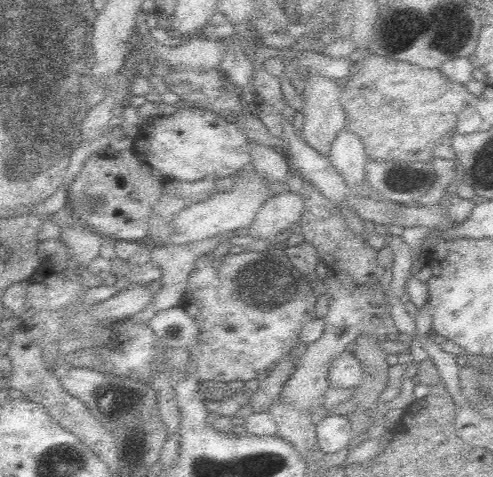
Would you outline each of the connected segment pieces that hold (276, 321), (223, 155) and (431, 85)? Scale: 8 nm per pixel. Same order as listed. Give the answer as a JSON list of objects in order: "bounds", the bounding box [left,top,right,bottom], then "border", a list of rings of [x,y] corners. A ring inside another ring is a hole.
[{"bounds":[180,250,320,383],"border":[[[242,250],[238,254],[228,254],[224,256],[222,261],[214,261],[210,259],[210,254],[204,256],[196,262],[194,271],[188,280],[188,286],[183,296],[183,301],[180,306],[184,307],[194,319],[196,323],[200,325],[200,338],[198,338],[198,344],[196,348],[190,350],[190,362],[188,362],[188,374],[196,377],[199,382],[204,381],[216,381],[220,383],[229,383],[235,380],[242,380],[244,382],[250,382],[250,380],[260,380],[268,372],[268,368],[273,367],[277,362],[286,359],[289,356],[290,350],[300,343],[299,334],[300,329],[309,320],[312,320],[318,314],[314,308],[316,304],[316,298],[320,295],[320,292],[316,289],[312,282],[308,281],[306,276],[303,276],[298,269],[296,269],[286,259],[276,256],[262,256],[262,252],[248,252],[248,250]]]},{"bounds":[129,108,251,182],"border":[[[180,108],[174,114],[163,116],[155,114],[147,122],[139,126],[139,134],[129,143],[138,159],[149,166],[152,171],[160,173],[167,182],[196,182],[208,175],[218,175],[219,178],[231,179],[247,165],[251,164],[248,138],[241,132],[236,123],[232,123],[208,110],[202,108]]]},{"bounds":[340,55,475,162],"border":[[[368,55],[354,61],[352,70],[348,74],[350,80],[343,85],[340,92],[340,100],[346,116],[348,131],[356,132],[362,142],[368,158],[396,158],[396,160],[420,160],[428,162],[432,156],[432,150],[444,142],[444,136],[454,128],[456,116],[462,112],[462,108],[468,108],[475,95],[470,93],[463,84],[454,84],[440,70],[432,68],[420,68],[414,63],[388,58],[382,55]]]}]

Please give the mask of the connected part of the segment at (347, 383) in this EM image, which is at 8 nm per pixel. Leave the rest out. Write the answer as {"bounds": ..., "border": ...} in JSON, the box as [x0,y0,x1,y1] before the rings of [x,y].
{"bounds":[328,350,363,393],"border":[[[350,350],[336,355],[331,362],[328,373],[330,387],[346,393],[354,388],[362,378],[363,372],[360,361],[351,353]]]}

